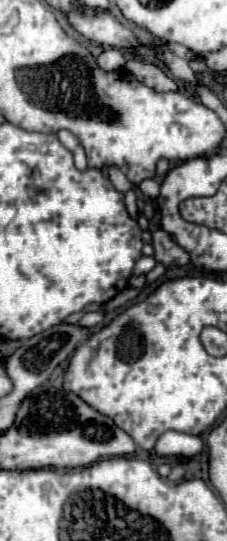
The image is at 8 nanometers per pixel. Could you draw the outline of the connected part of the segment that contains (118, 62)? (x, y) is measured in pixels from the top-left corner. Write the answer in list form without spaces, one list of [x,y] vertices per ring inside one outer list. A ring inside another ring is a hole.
[[[108,48],[98,56],[98,66],[102,70],[120,70],[124,68],[124,64],[126,64],[124,52],[118,48]]]

